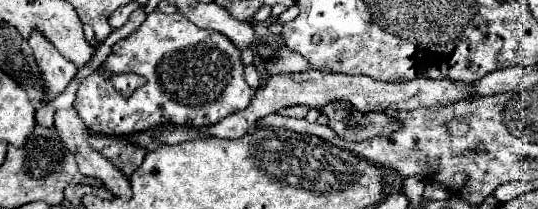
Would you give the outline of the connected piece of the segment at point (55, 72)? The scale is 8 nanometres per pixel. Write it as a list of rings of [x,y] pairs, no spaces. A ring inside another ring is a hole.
[[[39,32],[31,34],[29,46],[33,48],[33,56],[43,78],[43,88],[47,90],[41,104],[47,104],[67,88],[67,84],[77,76],[79,68],[67,58],[63,58],[55,50],[55,46],[51,46],[51,42],[47,42]]]

